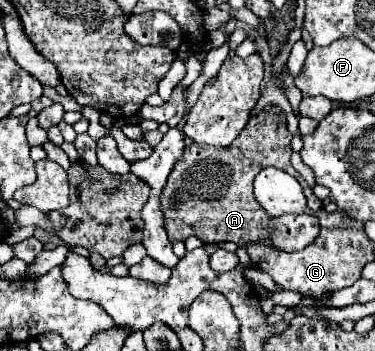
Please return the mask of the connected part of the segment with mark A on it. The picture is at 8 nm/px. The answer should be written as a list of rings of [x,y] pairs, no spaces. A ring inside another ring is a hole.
[[[277,107],[277,112],[261,112],[258,116],[252,116],[240,136],[226,148],[196,142],[186,146],[182,158],[174,164],[162,190],[162,212],[166,216],[164,228],[170,242],[196,236],[204,244],[234,242],[236,246],[246,246],[248,242],[264,240],[268,238],[268,234],[274,234],[272,242],[278,250],[294,252],[308,246],[320,230],[318,219],[314,215],[284,214],[282,218],[270,220],[252,194],[252,182],[256,174],[266,166],[274,166],[290,172],[302,184],[308,208],[322,208],[322,200],[312,194],[312,188],[290,164],[290,140],[292,134],[287,129],[286,116]],[[174,200],[176,208],[170,210],[170,202]]]

